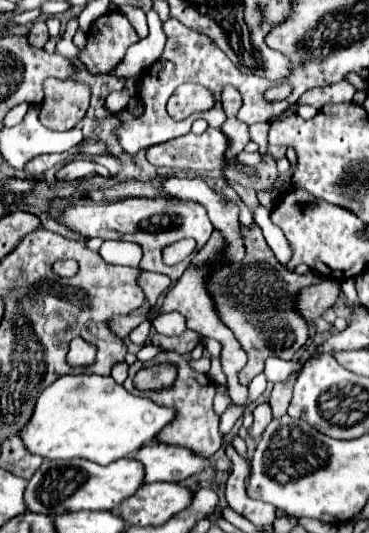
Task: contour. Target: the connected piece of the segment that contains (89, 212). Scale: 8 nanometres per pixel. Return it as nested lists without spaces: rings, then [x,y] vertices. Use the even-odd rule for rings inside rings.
[[[129,198],[129,200],[119,200],[119,202],[113,202],[113,204],[95,204],[95,202],[87,202],[87,204],[75,204],[75,206],[69,206],[65,208],[63,216],[59,218],[61,224],[69,226],[71,230],[75,230],[77,234],[81,236],[87,236],[87,238],[103,238],[103,240],[127,240],[127,242],[135,242],[143,248],[143,262],[141,262],[141,268],[143,270],[149,270],[149,272],[159,272],[159,274],[165,274],[169,276],[173,282],[183,274],[183,270],[191,264],[191,260],[195,258],[195,252],[199,252],[205,242],[209,240],[209,236],[213,234],[213,224],[209,222],[209,216],[205,212],[205,208],[201,208],[201,204],[193,202],[193,200],[179,200],[179,198]],[[181,238],[195,238],[197,240],[197,248],[195,252],[185,258],[183,262],[175,264],[175,268],[169,268],[163,264],[161,260],[161,250],[167,246],[167,244],[173,244]]]

